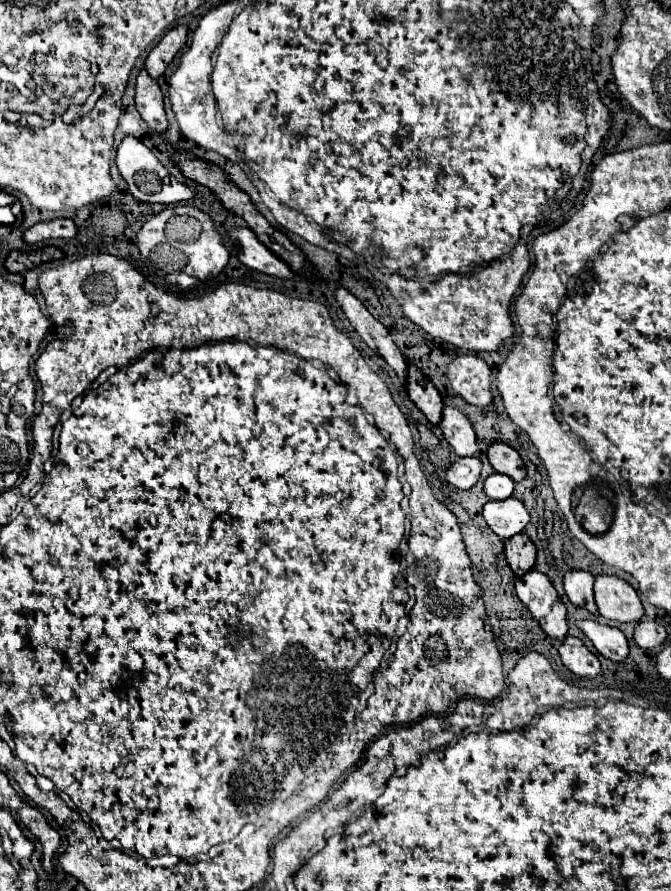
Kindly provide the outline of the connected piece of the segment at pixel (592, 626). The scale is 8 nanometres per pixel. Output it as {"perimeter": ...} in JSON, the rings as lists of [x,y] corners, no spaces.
{"perimeter":[[[582,620],[578,622],[578,628],[592,640],[596,650],[612,660],[612,662],[622,662],[628,656],[628,640],[618,628],[602,626],[594,620]]]}

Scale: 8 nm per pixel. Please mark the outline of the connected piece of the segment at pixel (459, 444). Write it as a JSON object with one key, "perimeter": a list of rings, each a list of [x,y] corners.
{"perimeter":[[[444,406],[438,428],[444,432],[446,440],[450,442],[450,446],[454,448],[454,452],[458,456],[474,456],[478,452],[474,428],[472,428],[470,420],[458,408]]]}

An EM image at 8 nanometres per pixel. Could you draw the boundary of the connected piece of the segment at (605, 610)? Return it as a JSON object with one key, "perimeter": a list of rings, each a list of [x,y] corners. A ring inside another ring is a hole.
{"perimeter":[[[598,576],[594,594],[598,612],[608,620],[638,622],[644,616],[644,608],[636,590],[616,576]]]}

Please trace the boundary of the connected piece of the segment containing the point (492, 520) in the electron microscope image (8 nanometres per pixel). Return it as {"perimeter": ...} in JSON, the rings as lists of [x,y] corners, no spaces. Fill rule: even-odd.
{"perimeter":[[[518,498],[488,500],[484,504],[484,520],[498,538],[508,540],[526,528],[526,524],[530,522],[530,514]]]}

